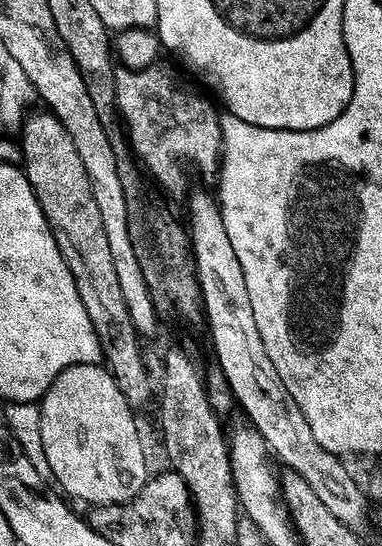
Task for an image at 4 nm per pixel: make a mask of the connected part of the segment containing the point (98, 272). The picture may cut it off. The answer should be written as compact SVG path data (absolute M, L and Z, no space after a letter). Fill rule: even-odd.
M41 111L29 113L20 128L24 174L50 223L60 254L74 273L77 294L97 332L105 367L131 407L140 408L150 396L150 380L140 350L142 342L120 290L93 187L66 128L50 111Z

